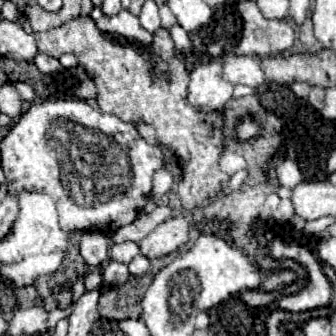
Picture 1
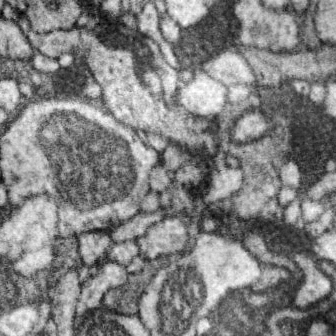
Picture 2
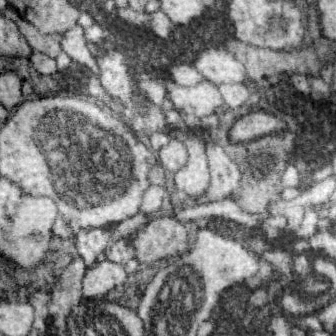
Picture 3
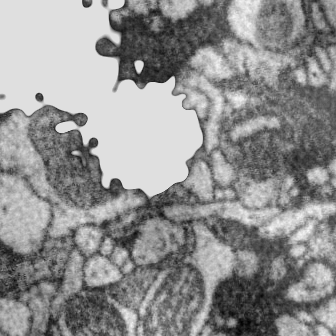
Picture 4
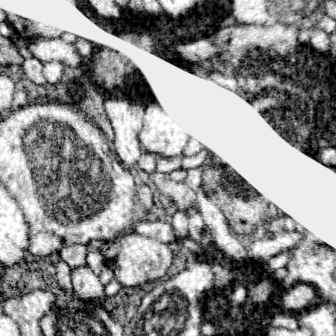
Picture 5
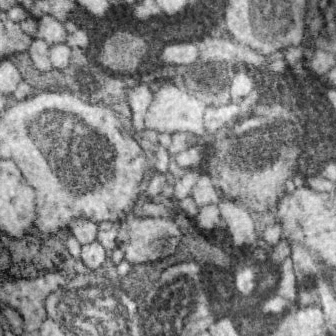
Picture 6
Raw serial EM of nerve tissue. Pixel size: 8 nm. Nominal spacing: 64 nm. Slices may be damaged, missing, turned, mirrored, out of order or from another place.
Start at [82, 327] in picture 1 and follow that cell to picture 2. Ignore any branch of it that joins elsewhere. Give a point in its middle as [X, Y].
[111, 276]

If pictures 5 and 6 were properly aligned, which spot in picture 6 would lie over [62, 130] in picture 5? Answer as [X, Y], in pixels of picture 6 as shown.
[70, 117]

